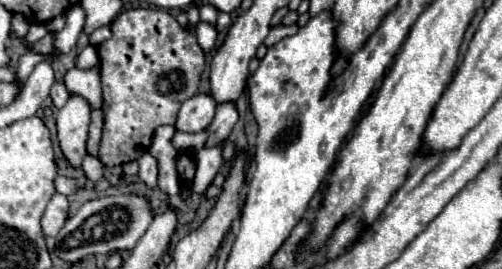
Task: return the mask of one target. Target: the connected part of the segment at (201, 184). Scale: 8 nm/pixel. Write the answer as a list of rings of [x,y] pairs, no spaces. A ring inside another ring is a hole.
[[[222,141],[222,145],[212,145],[210,149],[202,147],[196,153],[196,177],[192,183],[194,193],[204,195],[206,189],[212,185],[220,165],[222,165],[222,147],[224,147],[224,141]]]

